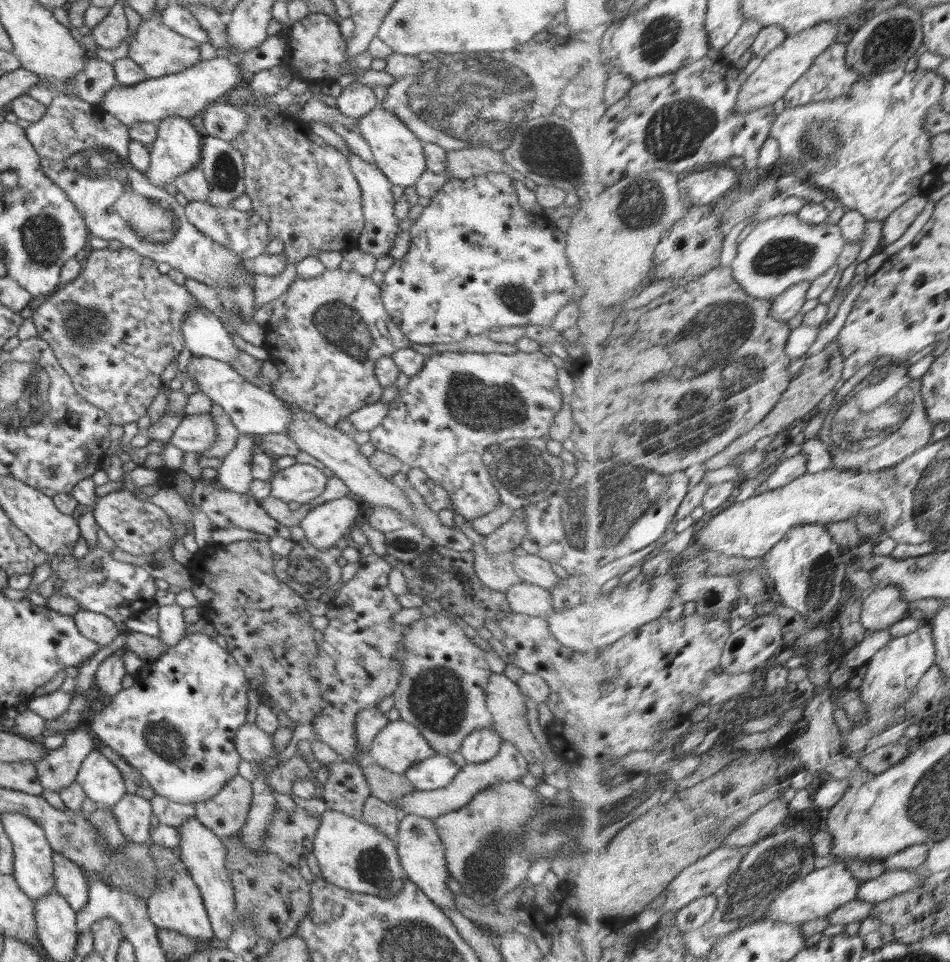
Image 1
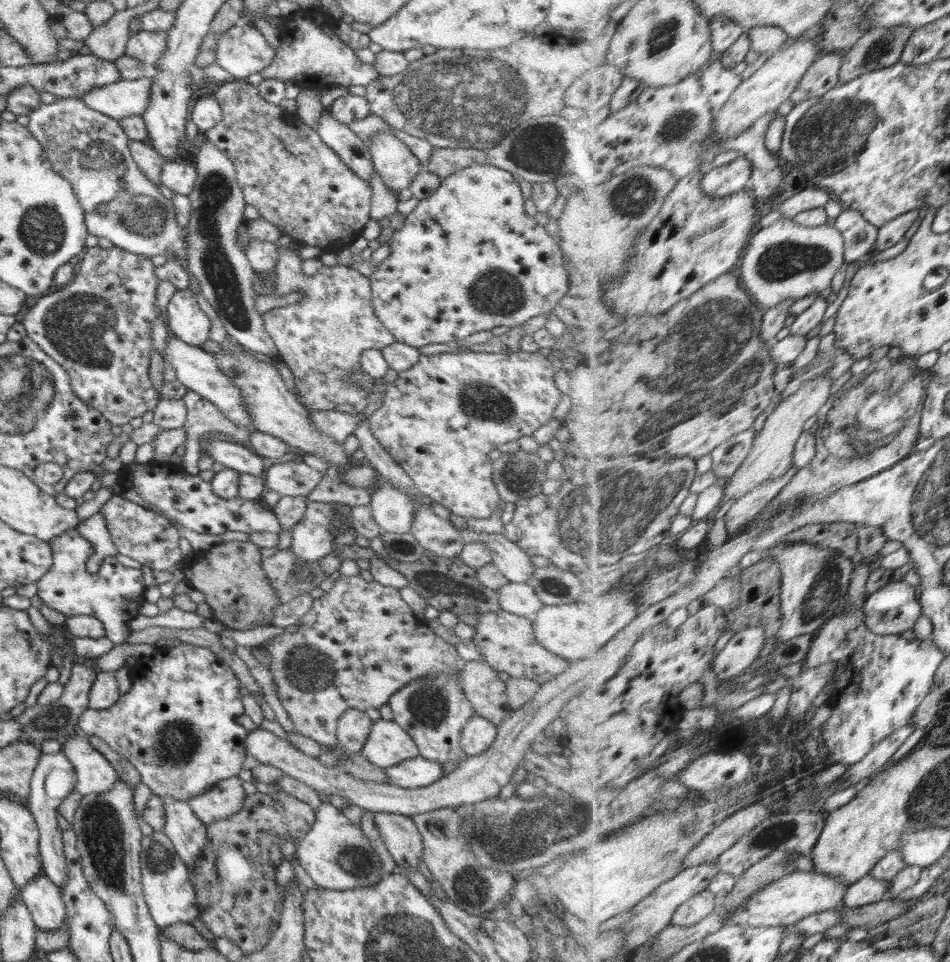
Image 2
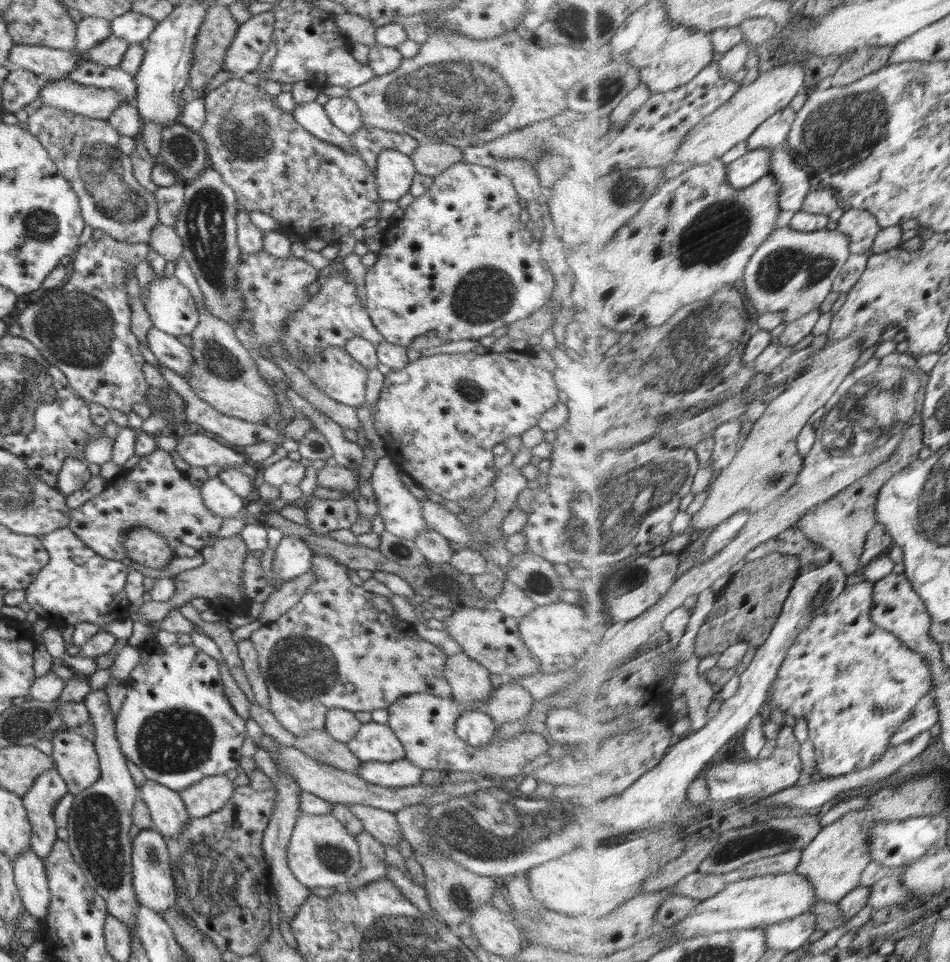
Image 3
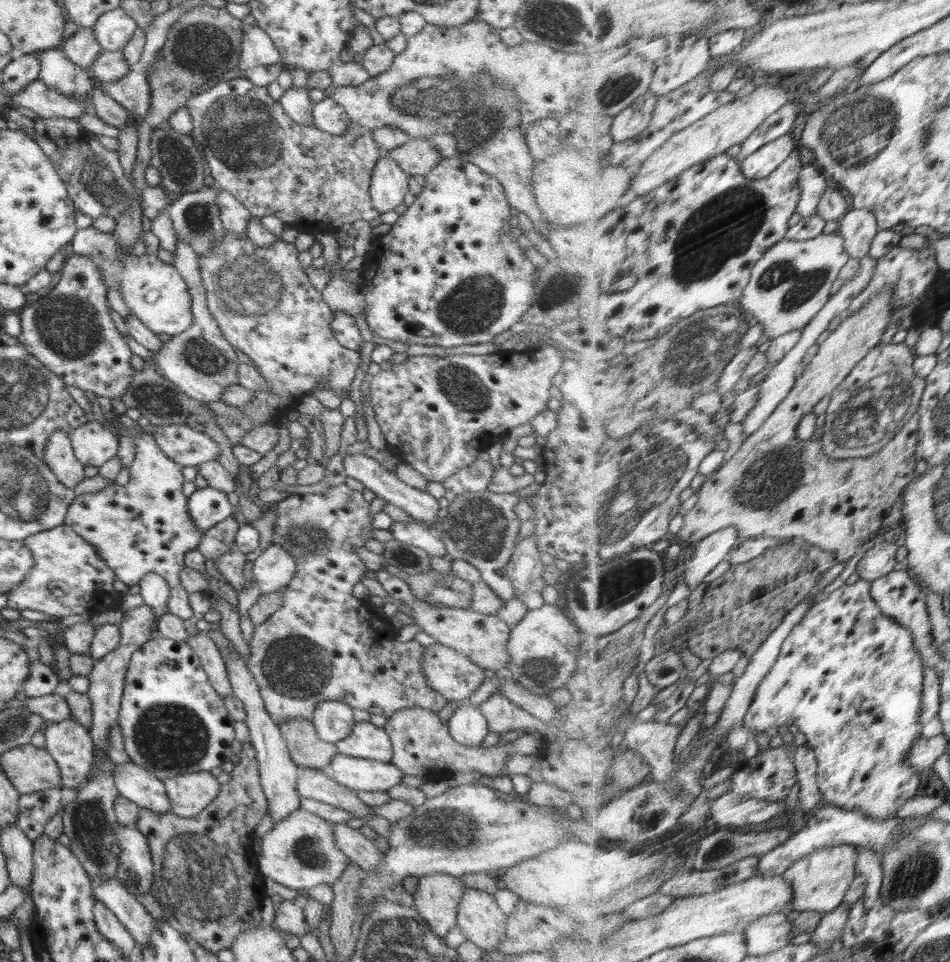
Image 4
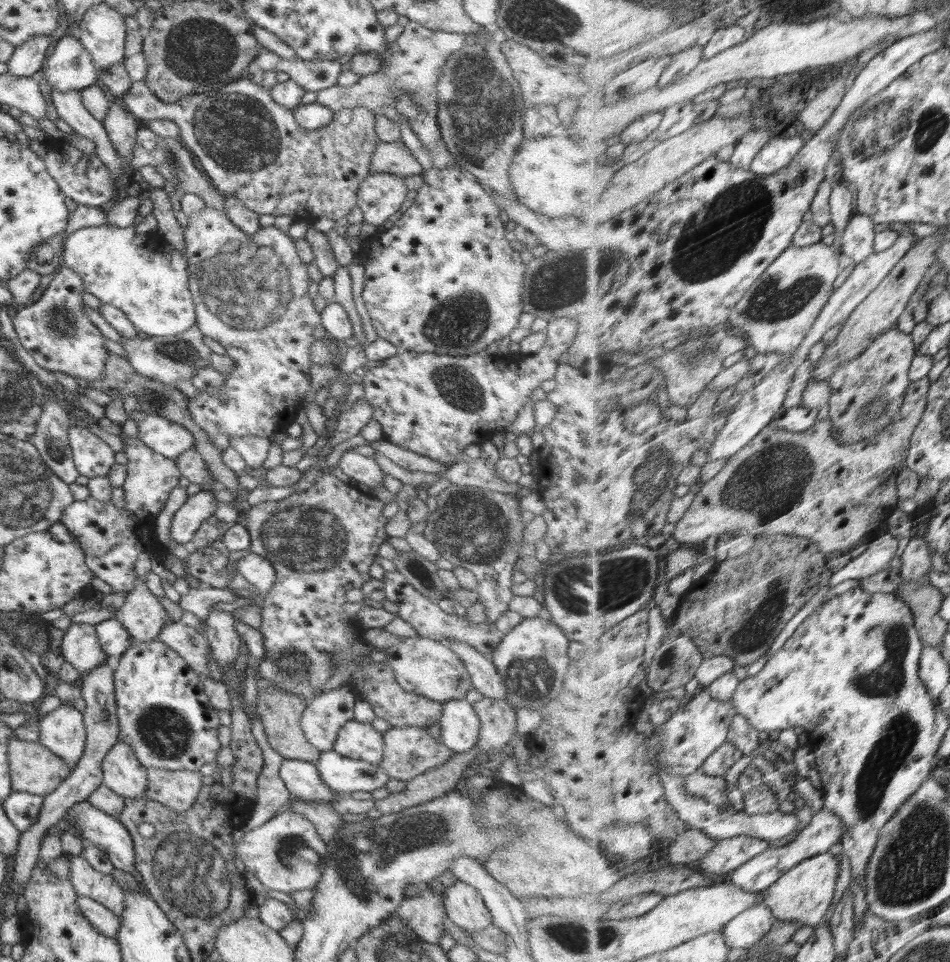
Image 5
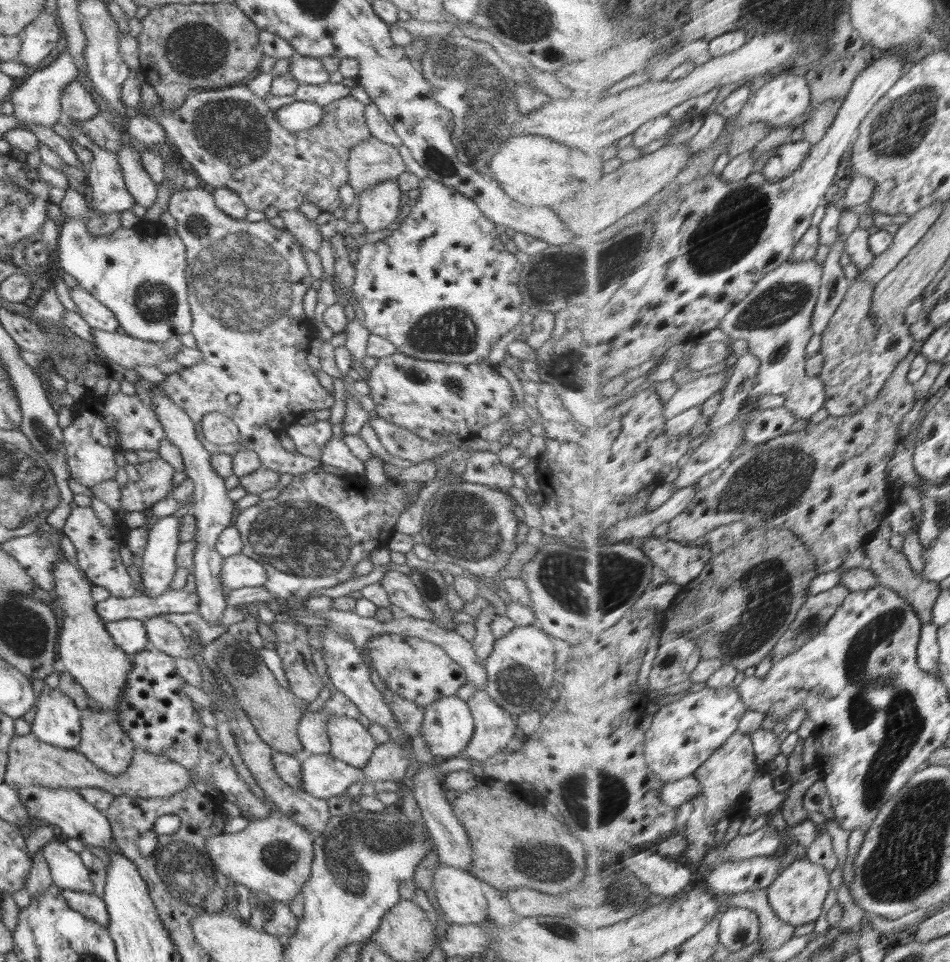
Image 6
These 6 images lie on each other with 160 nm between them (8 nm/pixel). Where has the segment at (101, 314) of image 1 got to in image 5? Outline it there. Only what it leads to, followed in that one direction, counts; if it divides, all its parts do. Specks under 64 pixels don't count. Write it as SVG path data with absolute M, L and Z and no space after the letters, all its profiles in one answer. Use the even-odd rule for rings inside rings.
M63 263L56 271L57 274L38 301L30 306L19 307L18 313L12 318L14 330L38 366L51 372L67 373L82 384L102 380L109 351L104 345L105 336L85 313L83 280Z

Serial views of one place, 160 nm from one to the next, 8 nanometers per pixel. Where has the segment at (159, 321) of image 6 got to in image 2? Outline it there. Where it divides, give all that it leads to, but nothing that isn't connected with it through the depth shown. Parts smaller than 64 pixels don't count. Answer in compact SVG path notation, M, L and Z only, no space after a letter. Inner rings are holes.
M176 289L167 308L170 328L180 340L199 347L210 338L210 319L190 289Z

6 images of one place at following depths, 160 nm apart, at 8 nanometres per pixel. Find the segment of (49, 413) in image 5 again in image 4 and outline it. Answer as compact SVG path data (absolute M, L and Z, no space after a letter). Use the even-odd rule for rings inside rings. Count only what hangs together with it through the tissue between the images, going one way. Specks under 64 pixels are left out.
M62 430L54 431L44 447L44 461L51 472L70 489L75 489L85 478L84 466L76 460L71 438Z

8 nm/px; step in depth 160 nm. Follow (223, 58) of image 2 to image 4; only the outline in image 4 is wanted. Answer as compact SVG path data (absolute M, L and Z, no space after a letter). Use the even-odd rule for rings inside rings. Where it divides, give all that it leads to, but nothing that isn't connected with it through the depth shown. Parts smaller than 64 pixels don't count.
M250 26L244 32L244 40L238 57L238 68L240 71L248 70L251 66L264 66L281 62L279 50L274 46L272 40L258 28Z

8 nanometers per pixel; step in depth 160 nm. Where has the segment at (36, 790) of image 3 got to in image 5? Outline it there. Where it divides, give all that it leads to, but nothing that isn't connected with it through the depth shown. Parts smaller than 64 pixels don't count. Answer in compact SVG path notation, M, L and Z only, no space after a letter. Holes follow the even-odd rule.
M12 791L3 802L2 808L16 830L22 833L38 820L43 802L43 796Z

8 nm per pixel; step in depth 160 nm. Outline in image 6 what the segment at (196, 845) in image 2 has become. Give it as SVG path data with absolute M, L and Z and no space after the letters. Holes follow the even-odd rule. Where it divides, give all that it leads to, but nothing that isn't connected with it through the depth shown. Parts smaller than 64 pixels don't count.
M87 706L80 714L80 744L78 751L98 768L112 776L126 772L135 748L128 734L106 712Z

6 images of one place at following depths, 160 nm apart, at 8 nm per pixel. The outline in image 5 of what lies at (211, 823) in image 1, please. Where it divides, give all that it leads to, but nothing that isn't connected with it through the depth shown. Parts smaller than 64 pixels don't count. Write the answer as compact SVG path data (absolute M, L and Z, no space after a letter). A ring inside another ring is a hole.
M147 768L145 797L170 807L174 812L186 812L197 801L204 786L202 773L191 770Z

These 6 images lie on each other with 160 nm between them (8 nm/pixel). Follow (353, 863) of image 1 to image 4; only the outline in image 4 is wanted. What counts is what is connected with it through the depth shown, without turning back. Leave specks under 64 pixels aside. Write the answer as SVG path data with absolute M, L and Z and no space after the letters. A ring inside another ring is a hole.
M296 809L294 812L276 822L273 827L264 835L255 840L259 844L255 861L262 876L272 878L274 882L305 893L308 889L320 884L334 884L352 862L339 848L335 841L332 825L329 821L316 816L314 813L304 809Z

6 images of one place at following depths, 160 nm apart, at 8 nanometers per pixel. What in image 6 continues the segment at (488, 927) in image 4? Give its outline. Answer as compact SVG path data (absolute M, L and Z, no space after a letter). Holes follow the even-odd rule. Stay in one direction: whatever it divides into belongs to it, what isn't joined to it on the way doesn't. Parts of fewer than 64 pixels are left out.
M439 862L433 887L438 906L450 924L484 925L487 922L486 887L474 874Z

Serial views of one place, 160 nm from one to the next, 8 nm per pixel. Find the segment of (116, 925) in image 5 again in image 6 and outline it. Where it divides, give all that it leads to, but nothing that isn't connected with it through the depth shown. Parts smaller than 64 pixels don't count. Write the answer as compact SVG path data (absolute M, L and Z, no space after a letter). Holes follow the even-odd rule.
M61 889L61 893L68 908L72 908L87 920L96 922L100 927L107 928L109 926L106 903L102 896L66 889Z

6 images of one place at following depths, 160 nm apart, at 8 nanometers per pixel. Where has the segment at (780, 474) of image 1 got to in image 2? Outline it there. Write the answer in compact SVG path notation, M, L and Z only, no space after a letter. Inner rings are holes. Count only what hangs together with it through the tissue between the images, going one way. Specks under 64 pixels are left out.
M795 463L782 480L774 480L774 482L770 480L768 484L762 484L760 488L748 492L744 498L737 500L725 516L729 536L734 536L735 532L740 531L740 528L762 514L764 509L794 480L798 471L800 468Z

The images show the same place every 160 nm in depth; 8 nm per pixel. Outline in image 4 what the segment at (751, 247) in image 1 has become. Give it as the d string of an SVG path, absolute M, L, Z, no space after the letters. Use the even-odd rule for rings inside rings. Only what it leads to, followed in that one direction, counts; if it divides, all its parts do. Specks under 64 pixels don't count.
M842 232L837 234L822 233L820 236L806 240L786 238L769 251L765 258L754 267L753 279L745 288L745 294L740 300L740 304L746 308L746 311L752 313L760 323L765 324L766 336L770 337L772 342L774 339L788 335L789 332L804 330L817 318L818 313L832 298L830 297L832 296L832 288L834 288L834 282L840 278L842 268L848 264L848 260L852 257L849 254L849 249L846 248L846 239Z

